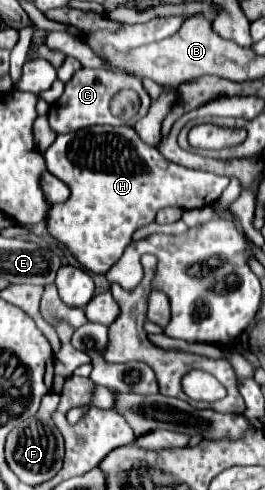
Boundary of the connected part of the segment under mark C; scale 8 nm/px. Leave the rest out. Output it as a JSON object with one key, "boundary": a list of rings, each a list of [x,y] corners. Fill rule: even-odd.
{"boundary":[[[80,68],[68,82],[66,82],[66,90],[64,94],[50,106],[48,112],[48,122],[50,128],[56,134],[66,134],[66,132],[74,132],[74,130],[82,130],[88,126],[96,126],[96,124],[122,124],[120,118],[112,116],[110,112],[110,100],[120,92],[120,90],[134,90],[140,96],[140,110],[136,114],[136,118],[142,118],[148,114],[150,108],[150,96],[148,92],[142,88],[142,82],[134,76],[124,76],[124,74],[114,74],[108,70],[94,70],[94,68]]]}

